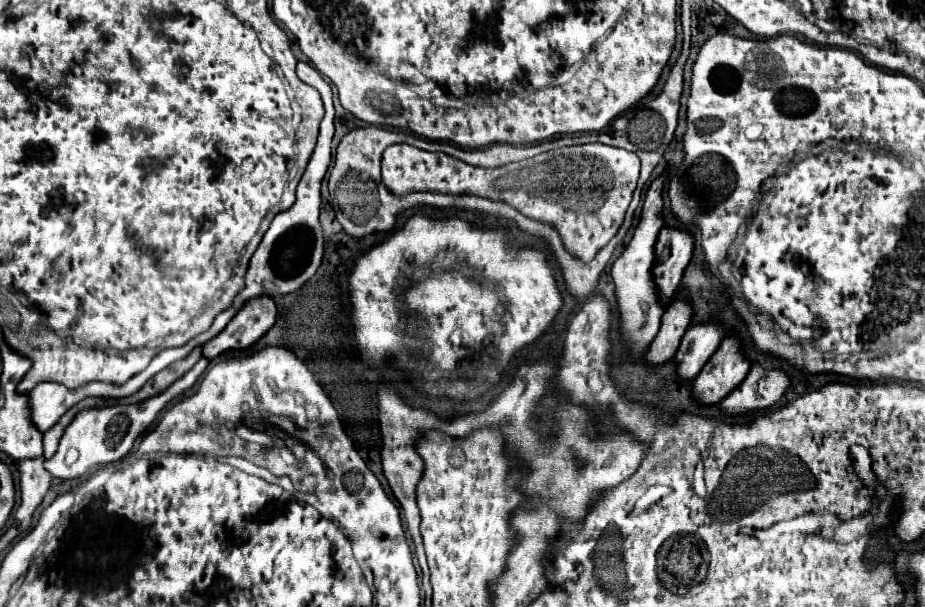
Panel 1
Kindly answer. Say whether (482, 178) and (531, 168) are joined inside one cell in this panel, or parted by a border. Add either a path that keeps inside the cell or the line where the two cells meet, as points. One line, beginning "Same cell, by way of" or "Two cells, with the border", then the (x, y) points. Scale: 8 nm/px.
Same cell, by way of (493, 183)

